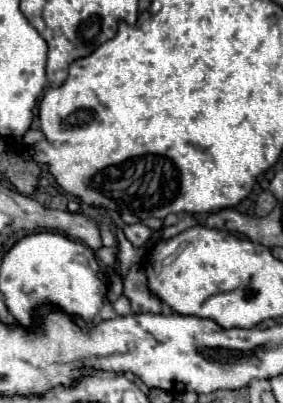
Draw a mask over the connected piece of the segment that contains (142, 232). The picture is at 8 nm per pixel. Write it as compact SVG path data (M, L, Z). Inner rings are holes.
M129 224L123 228L125 238L133 244L133 246L143 246L147 242L147 238L151 236L151 230L145 224Z

